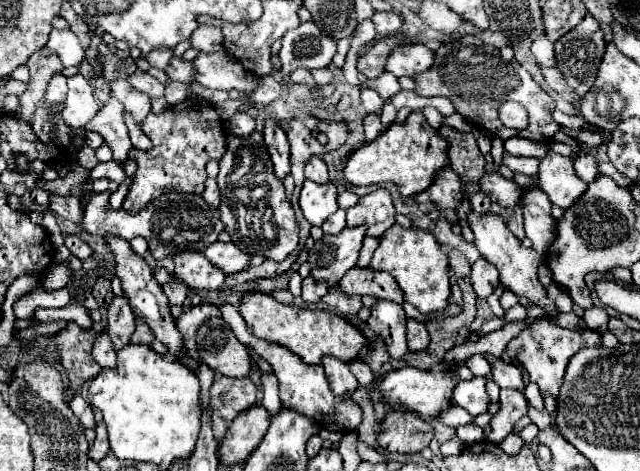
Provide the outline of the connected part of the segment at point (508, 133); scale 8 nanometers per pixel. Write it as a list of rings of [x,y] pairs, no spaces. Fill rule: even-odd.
[[[466,34],[466,36],[462,36],[462,38],[456,40],[456,42],[448,42],[448,44],[440,46],[438,52],[436,52],[436,66],[434,66],[428,74],[420,74],[420,78],[414,78],[416,84],[418,84],[416,92],[418,92],[420,96],[446,96],[446,98],[450,98],[452,104],[456,106],[456,110],[458,110],[464,118],[468,118],[474,126],[482,126],[486,132],[490,132],[490,134],[494,134],[494,136],[498,134],[498,136],[504,138],[504,140],[508,140],[508,138],[512,138],[512,136],[528,138],[528,140],[532,140],[532,142],[548,142],[548,140],[552,140],[554,134],[560,130],[560,124],[552,118],[552,112],[554,112],[554,108],[556,108],[556,106],[554,106],[554,100],[552,100],[552,98],[546,94],[546,90],[530,76],[530,72],[528,72],[526,68],[522,68],[516,60],[504,62],[504,60],[500,58],[500,54],[498,54],[496,50],[490,52],[490,48],[492,48],[492,46],[484,44],[484,42],[482,42],[478,36],[474,36],[474,34]],[[506,100],[514,100],[514,102],[518,102],[518,104],[522,104],[522,106],[526,108],[528,118],[530,118],[530,124],[528,124],[526,130],[512,130],[512,128],[506,128],[506,126],[500,122],[500,118],[498,118],[498,108],[500,108],[500,104],[506,102]]]

